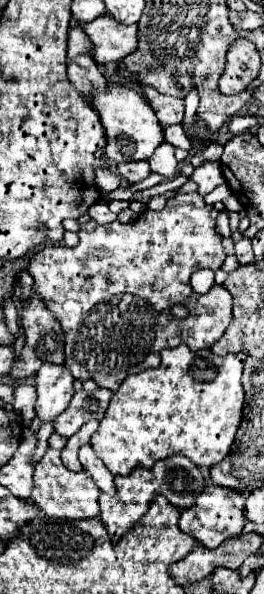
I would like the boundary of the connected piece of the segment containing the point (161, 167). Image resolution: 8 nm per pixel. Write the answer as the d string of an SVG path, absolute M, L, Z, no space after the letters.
M162 142L148 162L150 162L152 172L172 178L176 174L176 166L178 166L178 162L174 158L174 146L170 146L170 142Z

